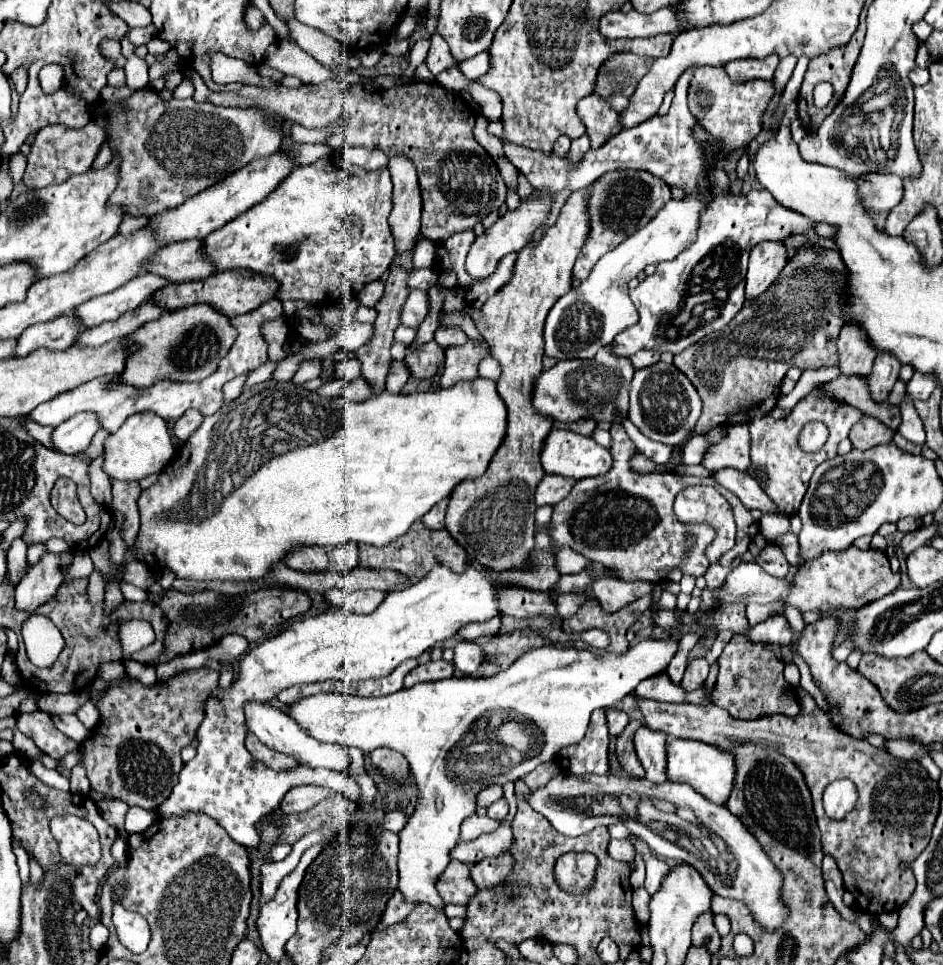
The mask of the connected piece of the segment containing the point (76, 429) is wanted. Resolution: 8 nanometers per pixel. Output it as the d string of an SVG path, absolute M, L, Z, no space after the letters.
M91 412L75 414L75 418L69 418L53 430L53 444L57 452L63 454L83 452L99 428L99 418L95 418Z

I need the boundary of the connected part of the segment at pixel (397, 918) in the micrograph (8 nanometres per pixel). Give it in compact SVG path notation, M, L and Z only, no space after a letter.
M395 892L395 894L391 896L391 900L387 902L387 910L383 912L383 918L381 918L379 926L375 926L373 932L381 932L383 928L387 928L387 926L391 926L391 924L401 922L403 918L407 918L407 914L409 914L413 908L415 908L413 904L403 904L401 892Z

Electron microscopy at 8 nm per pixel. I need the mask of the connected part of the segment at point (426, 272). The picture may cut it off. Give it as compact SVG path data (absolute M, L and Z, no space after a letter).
M421 268L421 270L413 270L409 276L409 284L411 288L421 288L421 290L429 290L431 286L437 284L437 272L433 268Z

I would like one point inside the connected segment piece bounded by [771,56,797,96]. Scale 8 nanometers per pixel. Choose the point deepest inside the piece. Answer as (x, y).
(785, 69)

